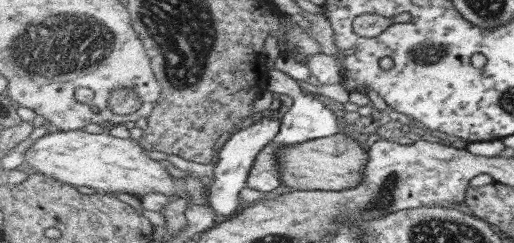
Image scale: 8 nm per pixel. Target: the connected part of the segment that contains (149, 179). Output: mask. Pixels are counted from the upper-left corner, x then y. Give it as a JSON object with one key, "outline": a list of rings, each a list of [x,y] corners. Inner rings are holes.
{"outline":[[[93,128],[45,133],[25,152],[27,164],[39,173],[63,183],[86,186],[105,194],[130,194],[145,198],[151,192],[163,192],[171,199],[179,194],[175,177],[159,162],[153,160],[138,140],[117,138]]]}

